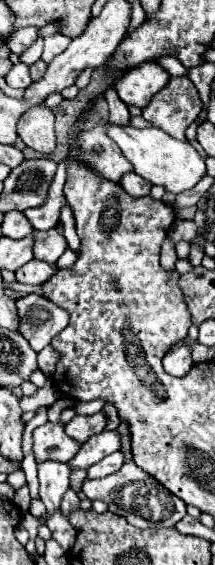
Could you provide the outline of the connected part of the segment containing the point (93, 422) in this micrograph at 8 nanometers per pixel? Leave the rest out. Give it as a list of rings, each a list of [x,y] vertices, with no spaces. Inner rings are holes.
[[[102,412],[98,414],[92,414],[92,416],[74,416],[70,422],[62,424],[64,426],[64,432],[74,438],[76,442],[84,444],[90,436],[94,434],[100,434],[106,426],[106,418]]]

